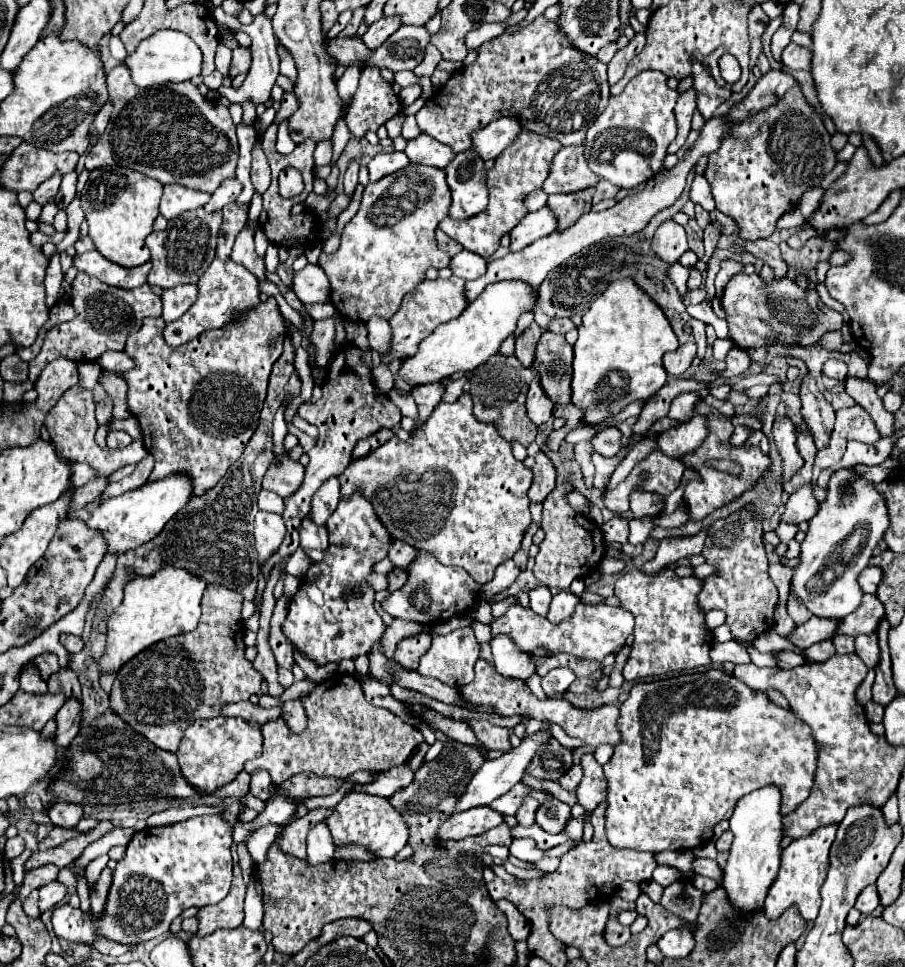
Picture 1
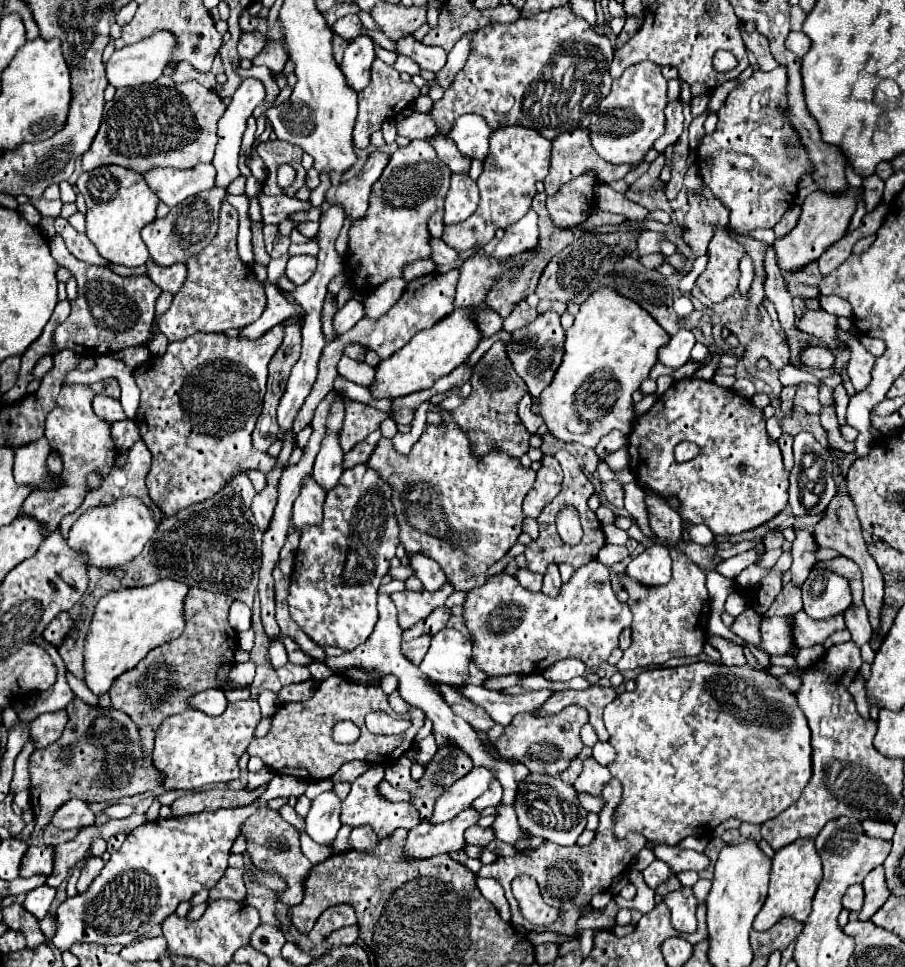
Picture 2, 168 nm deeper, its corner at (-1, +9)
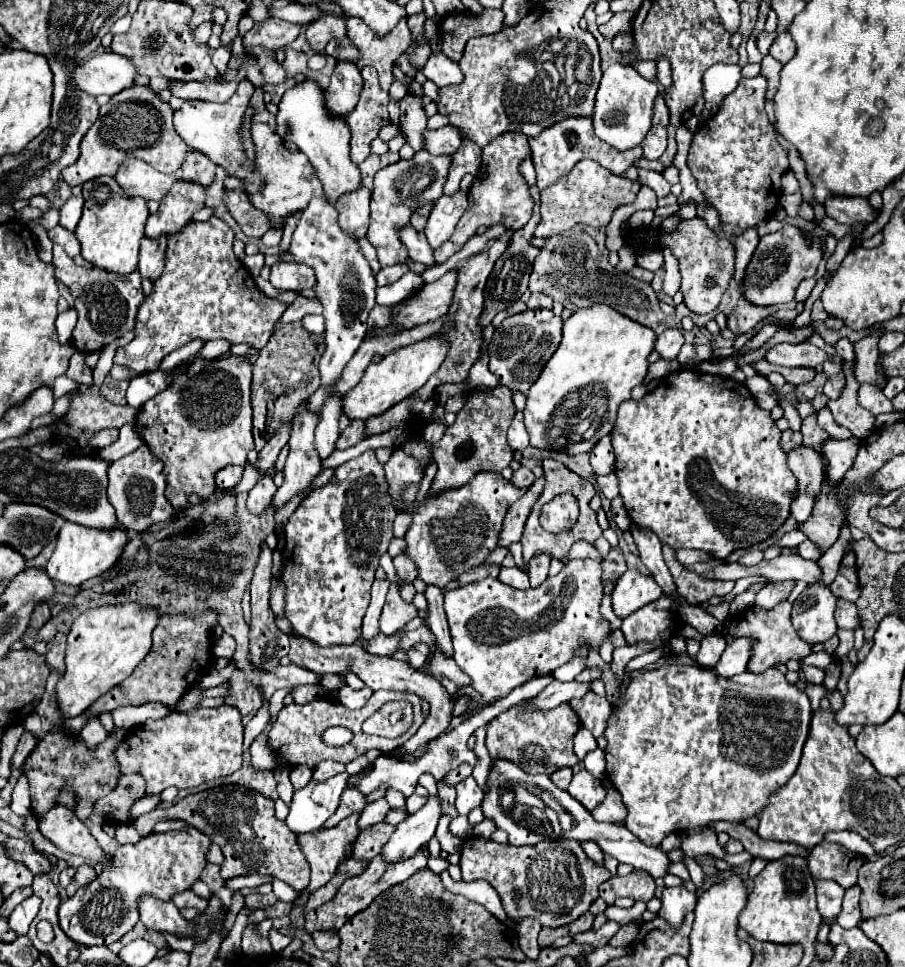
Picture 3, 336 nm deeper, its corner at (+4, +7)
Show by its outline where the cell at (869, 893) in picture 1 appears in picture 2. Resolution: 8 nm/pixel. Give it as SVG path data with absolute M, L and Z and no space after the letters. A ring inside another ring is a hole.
M854 884L852 888L848 888L848 894L844 894L844 908L860 912L862 906L864 906L864 888L862 884Z

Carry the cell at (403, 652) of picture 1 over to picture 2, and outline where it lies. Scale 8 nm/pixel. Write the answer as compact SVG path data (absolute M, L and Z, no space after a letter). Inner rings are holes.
M424 634L416 640L410 640L410 642L402 642L402 654L412 662L412 664L420 664L420 660L424 658L424 652L428 650L430 646L430 634Z

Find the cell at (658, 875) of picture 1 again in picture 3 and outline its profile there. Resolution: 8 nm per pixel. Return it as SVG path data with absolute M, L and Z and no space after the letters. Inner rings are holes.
M631 872L627 876L613 876L611 880L603 882L599 888L599 896L611 906L619 896L629 896L633 900L649 902L655 892L655 880L647 872Z

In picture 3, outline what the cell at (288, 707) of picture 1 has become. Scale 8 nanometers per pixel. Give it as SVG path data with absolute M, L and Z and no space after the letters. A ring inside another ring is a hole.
M315 684L315 686L297 686L293 690L293 698L295 698L297 704L309 704L315 698L321 698L321 696L323 696L323 686L321 684Z

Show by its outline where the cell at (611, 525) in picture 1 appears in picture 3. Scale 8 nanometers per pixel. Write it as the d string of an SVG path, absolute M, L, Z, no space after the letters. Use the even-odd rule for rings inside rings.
M619 495L611 500L611 511L613 520L618 528L621 528L621 530L629 530L632 522L623 506L623 500Z

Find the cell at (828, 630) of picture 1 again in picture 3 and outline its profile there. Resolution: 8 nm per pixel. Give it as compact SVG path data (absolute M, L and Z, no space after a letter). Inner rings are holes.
M737 638L731 644L727 644L719 662L711 668L705 666L705 670L711 670L715 676L721 676L721 678L731 678L735 674L741 674L747 670L749 650L751 650L751 640L749 638L743 638L743 640Z

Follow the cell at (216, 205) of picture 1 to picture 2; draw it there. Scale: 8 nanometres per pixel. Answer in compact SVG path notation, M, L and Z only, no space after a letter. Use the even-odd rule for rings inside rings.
M246 78L242 80L242 84L238 86L238 90L232 96L230 106L226 108L224 116L218 122L218 146L216 146L216 156L214 156L214 168L216 168L216 186L220 188L228 188L232 180L236 180L240 176L240 168L238 168L238 152L240 152L240 142L242 142L242 134L246 130L246 120L252 116L254 108L260 106L266 98L266 88L262 80L256 78Z

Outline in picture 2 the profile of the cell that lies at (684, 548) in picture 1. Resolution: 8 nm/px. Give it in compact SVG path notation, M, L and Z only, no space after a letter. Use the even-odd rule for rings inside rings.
M662 542L648 546L628 564L626 570L634 580L642 584L650 584L650 586L666 584L672 576L672 558L668 546Z

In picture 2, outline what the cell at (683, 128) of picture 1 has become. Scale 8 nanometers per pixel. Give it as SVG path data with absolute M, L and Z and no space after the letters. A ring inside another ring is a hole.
M676 100L676 102L670 102L668 108L664 110L666 114L666 120L668 120L668 128L664 132L664 136L660 140L656 140L656 150L658 152L664 152L664 148L672 142L678 140L678 136L682 134L682 128L684 128L684 114L682 114L682 102Z

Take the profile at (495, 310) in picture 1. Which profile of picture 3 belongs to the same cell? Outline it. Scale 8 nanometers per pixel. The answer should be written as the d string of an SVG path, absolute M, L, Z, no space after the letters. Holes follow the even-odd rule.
M427 338L383 356L379 364L369 364L359 384L341 396L343 414L349 420L367 420L371 416L383 414L397 402L409 398L415 390L419 390L429 380L429 376L439 370L445 354L447 342L443 342L441 338Z

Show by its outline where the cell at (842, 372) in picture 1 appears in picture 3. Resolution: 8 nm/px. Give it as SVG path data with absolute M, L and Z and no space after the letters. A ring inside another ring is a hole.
M801 342L801 344L777 344L773 348L767 350L765 360L771 364L779 364L779 366L811 366L817 368L823 362L841 363L843 359L839 355L827 356L821 348L809 344L809 342Z

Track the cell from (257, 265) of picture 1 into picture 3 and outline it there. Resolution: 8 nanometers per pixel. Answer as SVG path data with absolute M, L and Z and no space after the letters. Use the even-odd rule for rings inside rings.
M227 190L223 196L223 204L229 214L237 220L245 236L261 238L269 230L267 218L263 218L263 214L259 214L259 210L251 206L249 198L241 190Z

